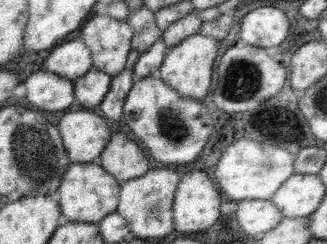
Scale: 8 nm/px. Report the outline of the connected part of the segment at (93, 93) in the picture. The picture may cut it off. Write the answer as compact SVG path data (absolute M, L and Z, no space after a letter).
M92 66L81 78L74 81L75 96L84 107L99 107L110 91L112 76Z

